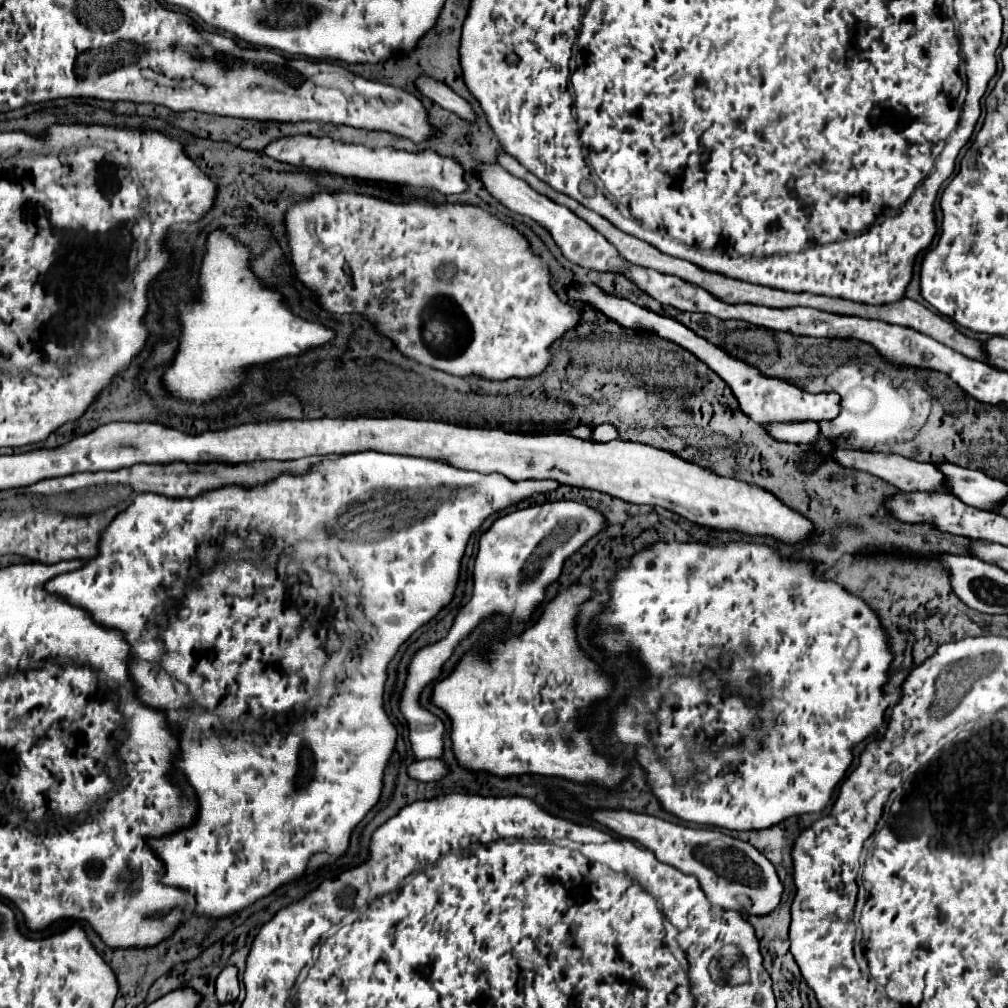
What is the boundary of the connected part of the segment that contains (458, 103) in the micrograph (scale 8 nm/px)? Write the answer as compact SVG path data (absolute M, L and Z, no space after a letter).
M418 78L416 80L416 86L418 90L430 98L432 102L440 104L442 108L450 110L452 114L456 114L458 118L462 118L464 122L470 122L470 124L476 124L480 120L480 116L472 110L472 106L468 102L464 102L464 98L460 98L458 94L454 94L446 84L442 82L436 82L432 78Z

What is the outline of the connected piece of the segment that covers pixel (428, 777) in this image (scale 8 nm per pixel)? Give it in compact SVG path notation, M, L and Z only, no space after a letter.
M434 758L434 760L418 760L418 762L412 762L408 766L408 774L410 778L414 780L420 780L420 782L434 782L434 780L442 780L446 774L448 774L448 766L442 758Z

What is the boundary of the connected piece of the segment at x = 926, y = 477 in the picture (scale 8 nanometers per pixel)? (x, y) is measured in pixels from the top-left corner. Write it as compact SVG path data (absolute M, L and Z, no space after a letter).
M836 450L834 452L836 460L842 464L842 466L854 466L856 470L866 470L886 482L890 482L892 486L896 486L898 490L904 490L904 492L928 492L928 494L948 494L948 484L946 484L946 478L944 474L938 470L936 464L922 464L922 462L914 462L914 460L908 460L904 456L898 456L898 454L892 454L892 456L884 456L884 454L872 454L872 452L852 452L852 450Z

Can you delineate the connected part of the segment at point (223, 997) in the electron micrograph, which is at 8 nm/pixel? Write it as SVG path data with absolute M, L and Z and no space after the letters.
M228 966L220 972L216 980L216 998L218 1002L234 1002L240 994L240 980L238 980L238 968Z

